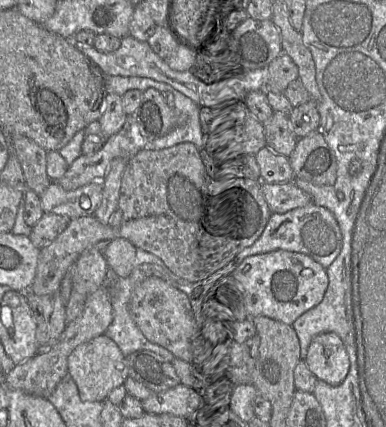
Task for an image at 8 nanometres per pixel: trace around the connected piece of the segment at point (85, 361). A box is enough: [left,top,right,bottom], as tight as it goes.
[68,334,129,402]

